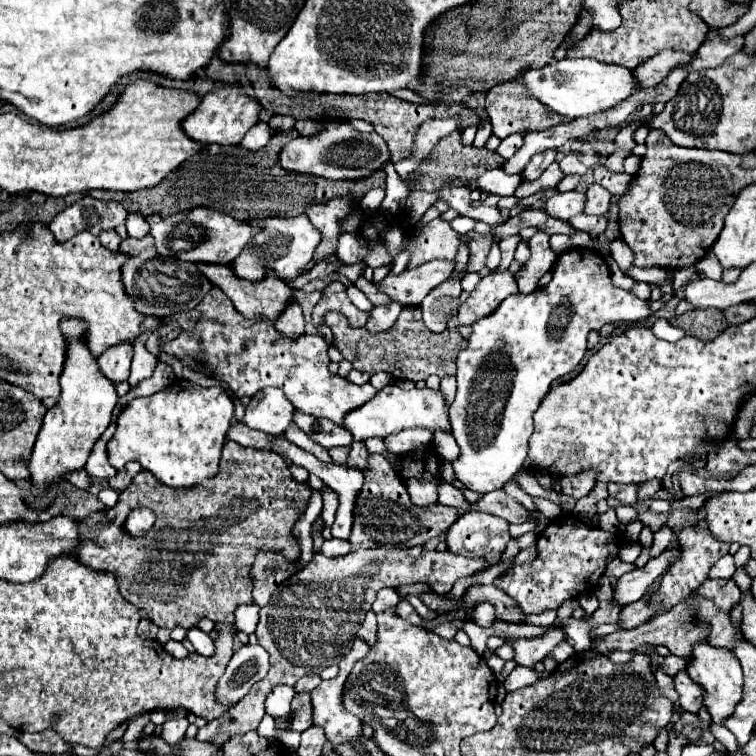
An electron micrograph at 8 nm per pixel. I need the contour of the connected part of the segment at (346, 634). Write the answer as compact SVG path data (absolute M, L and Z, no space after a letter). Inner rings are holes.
M380 547L350 551L348 555L336 559L320 555L314 557L306 569L288 577L276 589L272 601L260 609L256 637L258 643L270 653L268 675L252 685L250 693L228 713L224 713L224 717L206 723L198 731L196 739L208 743L222 733L234 737L256 729L264 717L264 701L276 685L296 685L296 681L308 673L320 673L328 665L338 665L352 647L364 615L372 607L370 603L376 599L376 593L382 587L398 587L422 581L430 583L436 593L446 595L458 579L474 575L480 569L484 569L484 561L460 557L460 553L448 553L448 549L432 551L420 557L410 557L406 551L386 551ZM370 563L376 563L378 569L370 567Z

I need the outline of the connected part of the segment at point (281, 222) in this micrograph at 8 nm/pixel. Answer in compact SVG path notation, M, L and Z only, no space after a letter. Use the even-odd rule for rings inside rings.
M306 215L298 217L266 217L250 221L252 225L262 227L258 235L252 237L252 241L242 249L242 253L232 261L232 267L238 277L260 281L266 277L268 269L272 269L280 279L292 281L294 277L300 277L306 269L306 265L312 263L316 245L320 243L320 231L308 221Z

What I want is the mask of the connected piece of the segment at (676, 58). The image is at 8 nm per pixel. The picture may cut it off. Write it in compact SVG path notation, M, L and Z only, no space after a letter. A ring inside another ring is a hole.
M662 51L656 57L650 57L650 61L644 61L644 65L638 65L638 69L632 69L632 75L636 81L640 81L640 87L650 87L660 83L674 67L686 65L692 55L688 53L676 53L676 51Z

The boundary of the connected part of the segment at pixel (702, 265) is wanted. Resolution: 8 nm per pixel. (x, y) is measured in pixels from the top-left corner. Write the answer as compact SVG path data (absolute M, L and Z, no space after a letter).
M706 253L704 259L700 259L694 267L696 267L696 271L702 273L704 277L710 277L710 279L722 279L722 265L720 265L720 261L716 259L714 253Z

